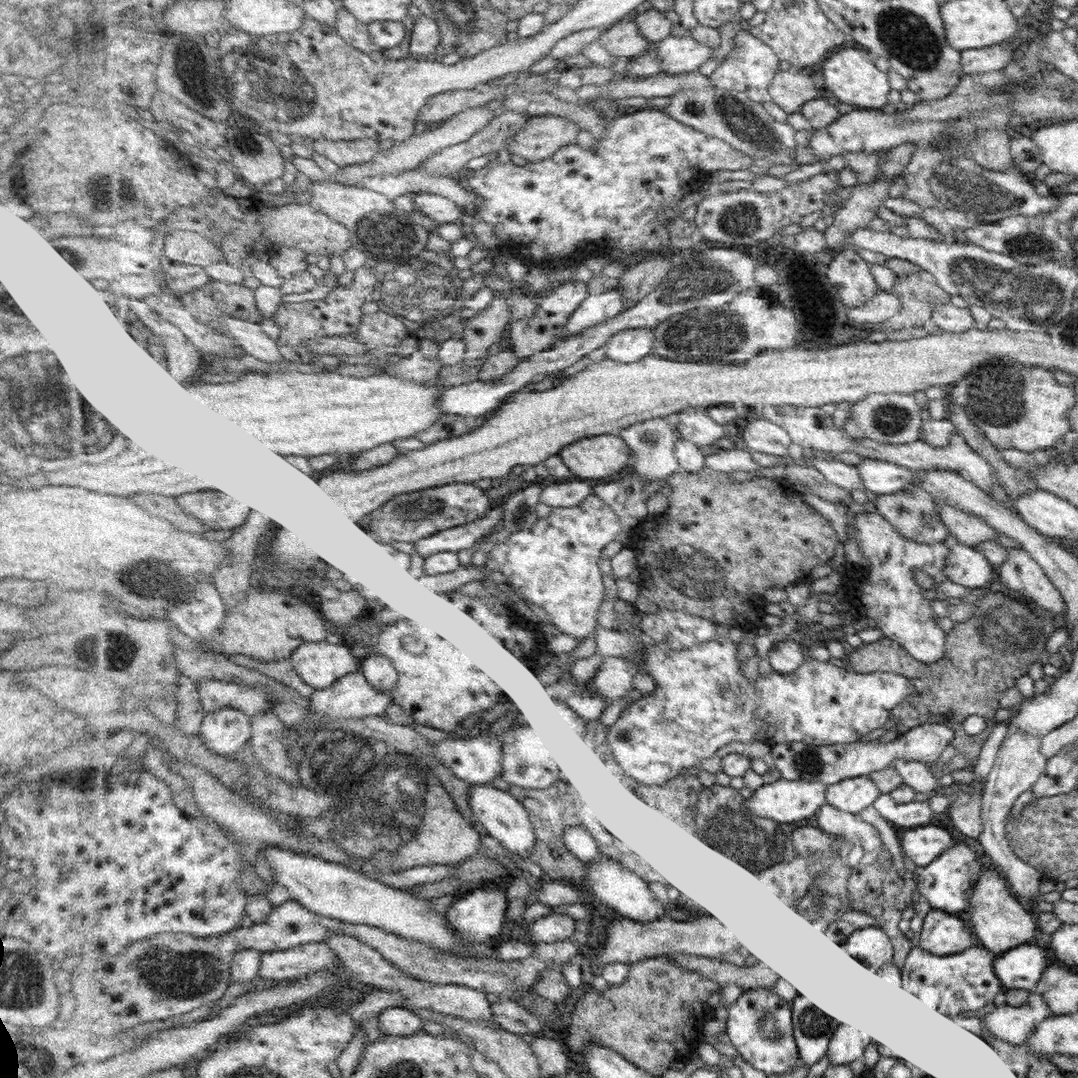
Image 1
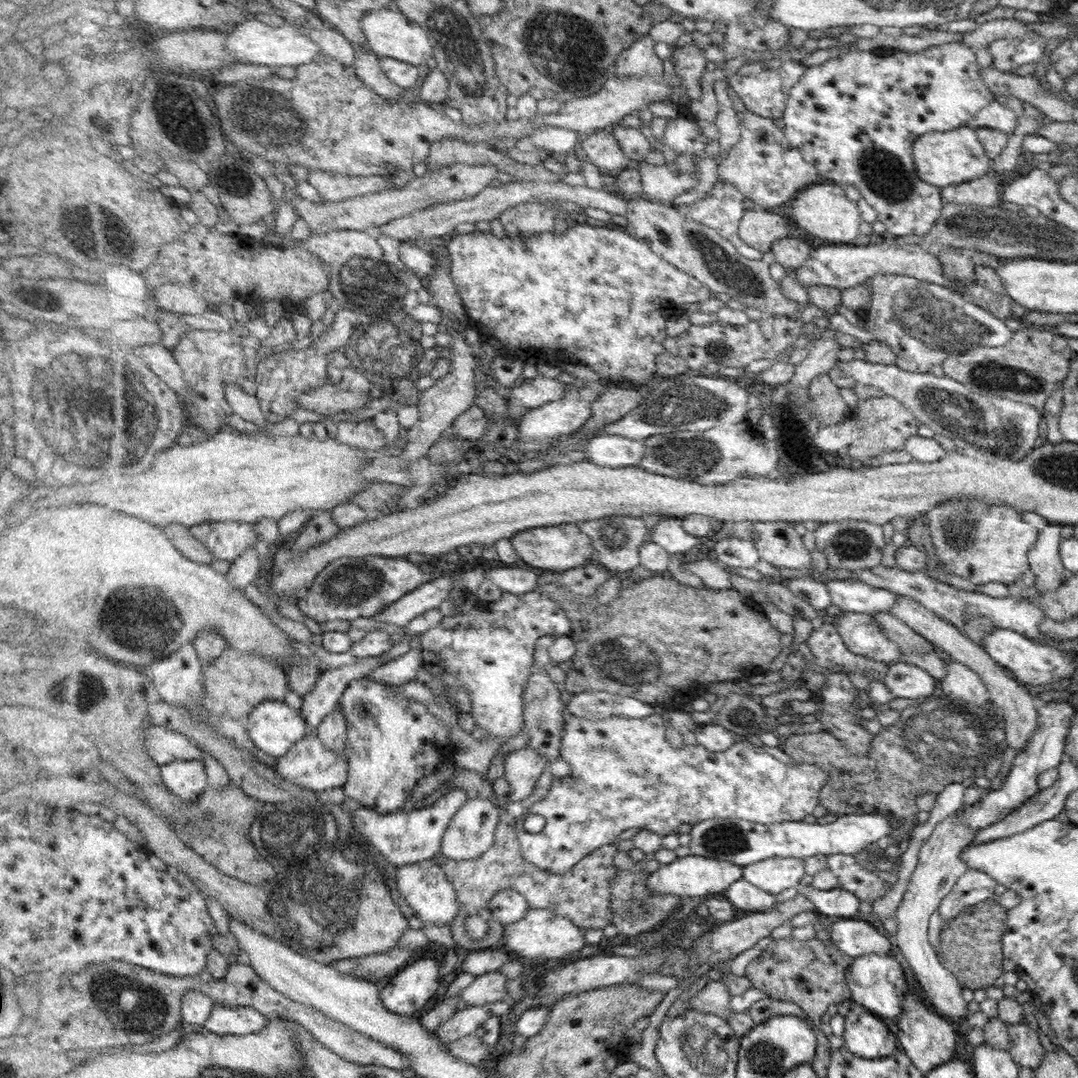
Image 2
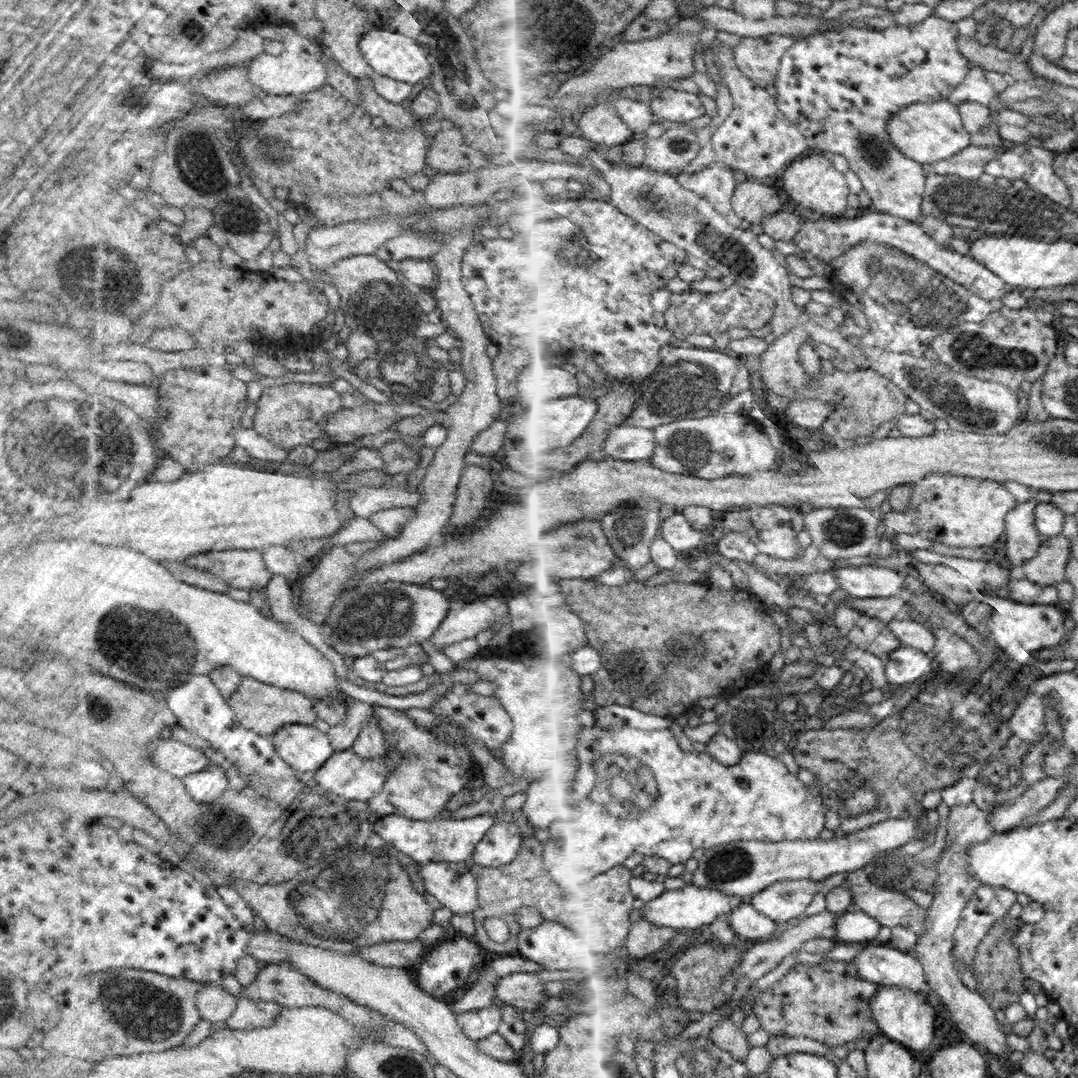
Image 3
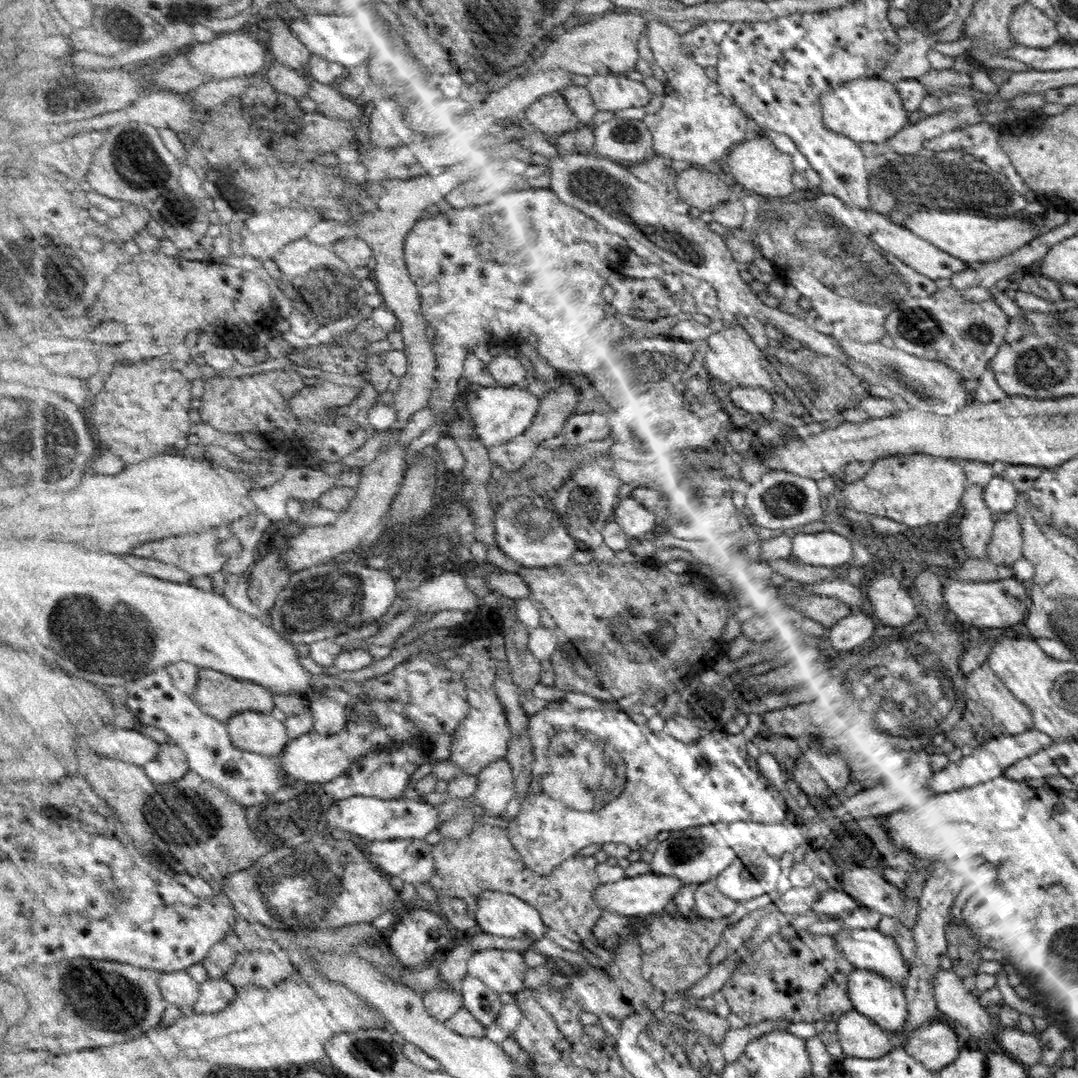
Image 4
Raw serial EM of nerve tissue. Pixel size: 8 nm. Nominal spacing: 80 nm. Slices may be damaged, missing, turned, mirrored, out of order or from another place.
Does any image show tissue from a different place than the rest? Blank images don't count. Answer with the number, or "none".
none

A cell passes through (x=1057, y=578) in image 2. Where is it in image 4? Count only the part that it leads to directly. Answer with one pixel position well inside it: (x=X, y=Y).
(x=977, y=526)

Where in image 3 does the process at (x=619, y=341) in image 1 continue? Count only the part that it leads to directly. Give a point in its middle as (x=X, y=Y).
(x=627, y=443)

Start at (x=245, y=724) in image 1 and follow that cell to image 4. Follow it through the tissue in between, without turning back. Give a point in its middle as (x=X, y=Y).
(x=175, y=764)

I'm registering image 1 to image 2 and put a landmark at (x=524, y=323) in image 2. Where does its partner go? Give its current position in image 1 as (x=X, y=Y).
(x=551, y=232)

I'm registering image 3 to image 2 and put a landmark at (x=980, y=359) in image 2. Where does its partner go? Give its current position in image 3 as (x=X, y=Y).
(x=964, y=336)

